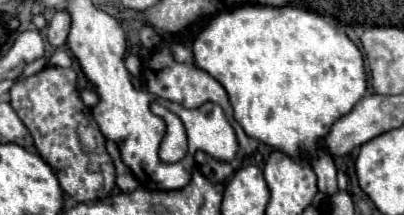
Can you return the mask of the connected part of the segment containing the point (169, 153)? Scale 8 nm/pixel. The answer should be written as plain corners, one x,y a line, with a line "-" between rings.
152,103
150,109
154,115
164,119
164,123
166,123
166,133
164,133
164,139
160,145
160,159
164,163
180,161
182,153
184,153
184,125
182,125
182,121
174,113
160,107
158,103

